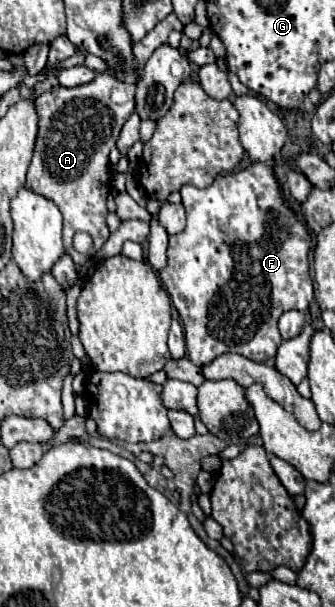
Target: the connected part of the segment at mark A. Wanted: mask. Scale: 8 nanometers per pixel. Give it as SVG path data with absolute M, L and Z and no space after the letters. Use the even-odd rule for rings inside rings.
M97 74L89 84L77 88L51 88L37 98L37 114L39 114L39 134L35 154L27 172L25 186L33 192L41 192L49 196L63 214L63 244L65 252L73 258L75 264L85 264L109 238L109 228L105 224L107 206L105 198L111 190L111 174L109 174L109 150L115 146L115 140L121 132L121 126L131 116L135 106L135 84L125 84L109 74ZM77 232L87 232L93 238L93 252L81 254L73 248L73 236Z

